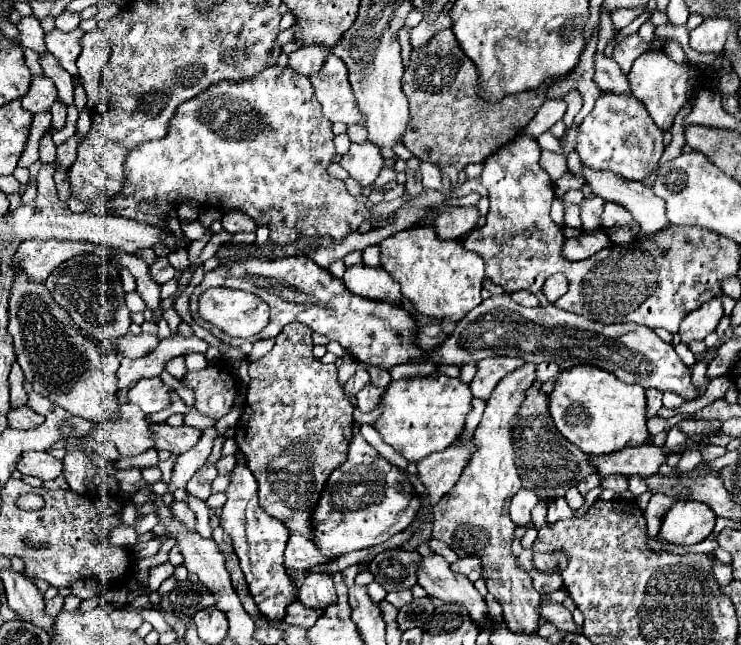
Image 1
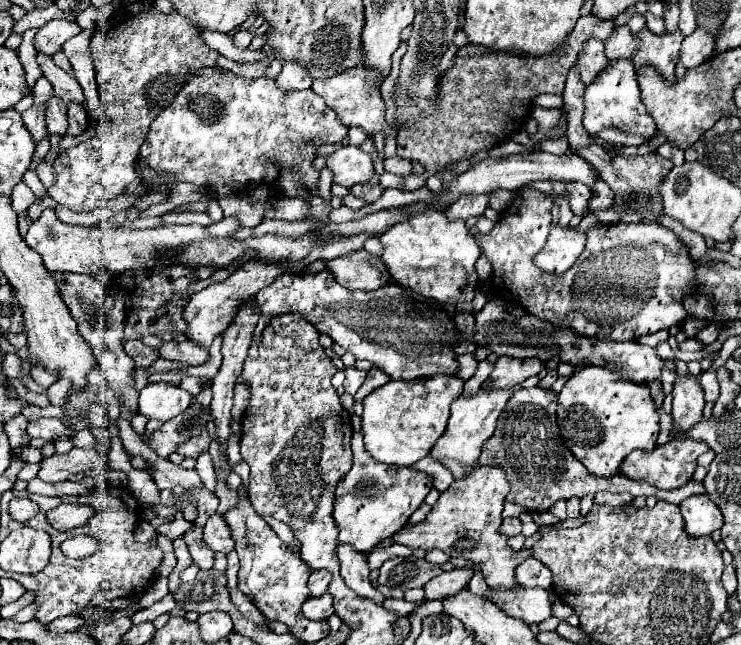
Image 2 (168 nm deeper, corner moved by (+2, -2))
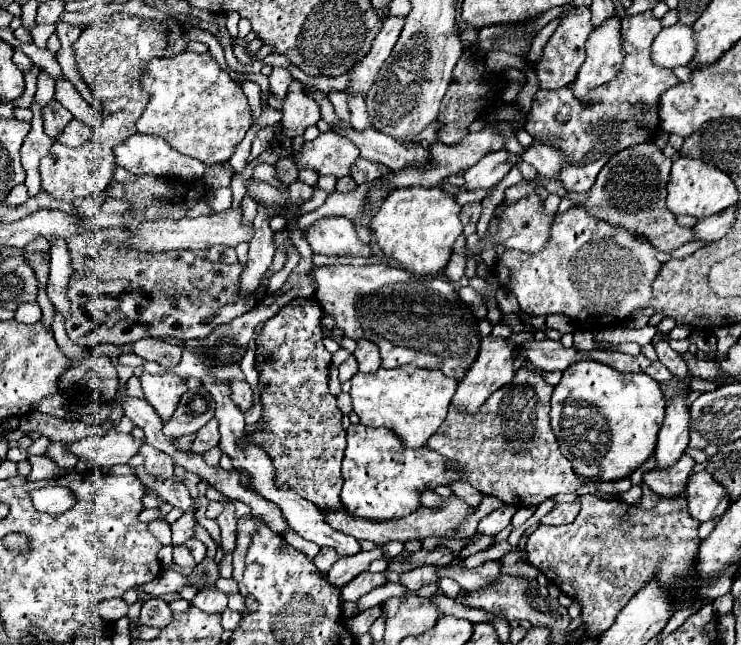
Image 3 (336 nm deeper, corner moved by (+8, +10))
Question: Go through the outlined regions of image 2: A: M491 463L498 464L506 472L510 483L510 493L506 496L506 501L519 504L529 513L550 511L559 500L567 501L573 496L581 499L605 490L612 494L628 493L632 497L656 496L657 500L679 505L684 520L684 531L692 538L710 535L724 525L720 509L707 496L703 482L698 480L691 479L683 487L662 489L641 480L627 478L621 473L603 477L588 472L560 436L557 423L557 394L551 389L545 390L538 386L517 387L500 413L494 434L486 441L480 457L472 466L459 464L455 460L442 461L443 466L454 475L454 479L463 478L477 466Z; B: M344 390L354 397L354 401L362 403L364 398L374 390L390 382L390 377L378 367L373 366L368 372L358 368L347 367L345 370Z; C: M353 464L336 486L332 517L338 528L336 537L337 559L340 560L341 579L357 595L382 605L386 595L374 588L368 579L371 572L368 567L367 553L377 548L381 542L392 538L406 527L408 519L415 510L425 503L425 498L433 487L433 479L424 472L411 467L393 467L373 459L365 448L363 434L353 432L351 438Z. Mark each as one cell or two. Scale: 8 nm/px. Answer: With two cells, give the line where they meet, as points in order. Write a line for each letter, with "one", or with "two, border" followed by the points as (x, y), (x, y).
A: two, border (706, 494), (690, 495), (678, 504)
B: two, border (367, 372), (361, 384), (353, 396)
C: two, border (337, 545), (347, 544), (365, 554)

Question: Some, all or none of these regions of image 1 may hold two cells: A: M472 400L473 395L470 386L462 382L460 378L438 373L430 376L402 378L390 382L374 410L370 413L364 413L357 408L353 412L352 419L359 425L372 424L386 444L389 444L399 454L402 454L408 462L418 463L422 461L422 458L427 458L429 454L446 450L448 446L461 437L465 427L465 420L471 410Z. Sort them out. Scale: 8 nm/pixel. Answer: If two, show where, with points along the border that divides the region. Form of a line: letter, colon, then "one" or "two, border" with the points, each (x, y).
A: two, border (380, 402), (383, 410), (373, 424)

